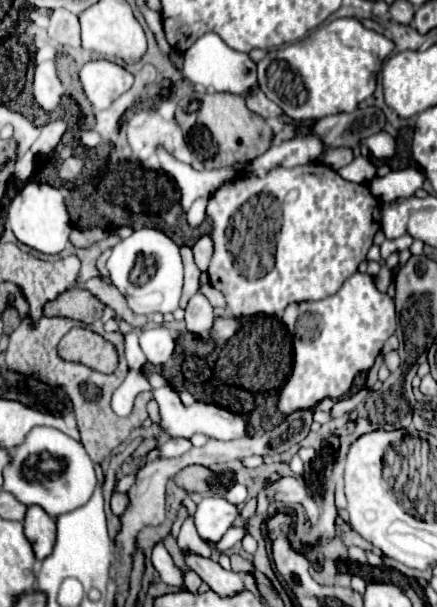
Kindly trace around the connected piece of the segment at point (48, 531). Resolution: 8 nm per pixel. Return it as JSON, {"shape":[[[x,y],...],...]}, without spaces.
{"shape":[[[30,506],[24,518],[24,532],[32,544],[34,556],[44,560],[52,552],[52,540],[56,540],[56,520],[50,518],[40,506]]]}

